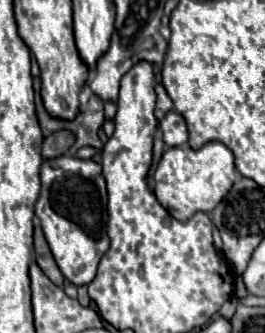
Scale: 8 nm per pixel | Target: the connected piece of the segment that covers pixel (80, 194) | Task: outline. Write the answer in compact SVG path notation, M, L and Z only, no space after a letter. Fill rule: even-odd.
M59 156L53 162L45 160L41 166L41 184L35 214L41 220L55 262L71 284L87 286L95 280L99 260L111 246L107 234L107 186L101 164L73 156Z

